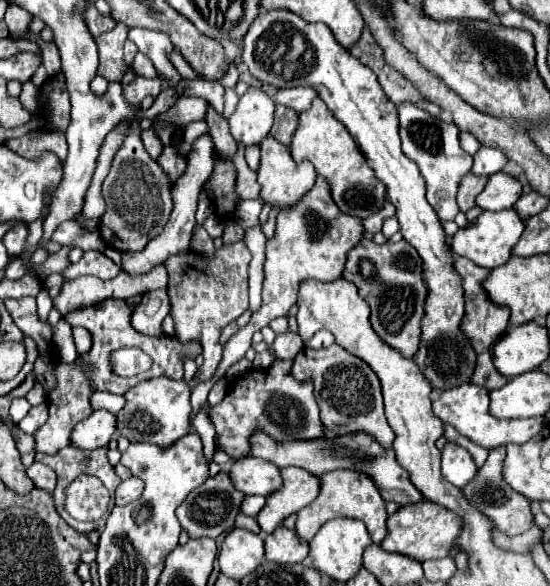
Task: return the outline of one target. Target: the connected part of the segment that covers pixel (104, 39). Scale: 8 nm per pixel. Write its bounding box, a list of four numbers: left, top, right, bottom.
[96,24,128,82]

